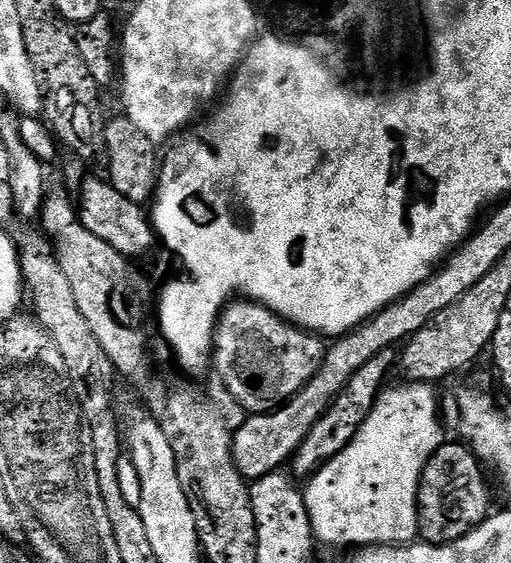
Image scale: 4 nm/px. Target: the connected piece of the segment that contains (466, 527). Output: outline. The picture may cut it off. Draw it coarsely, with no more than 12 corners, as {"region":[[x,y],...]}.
{"region":[[446,441],[416,494],[419,538],[453,543],[490,514],[485,468]]}

